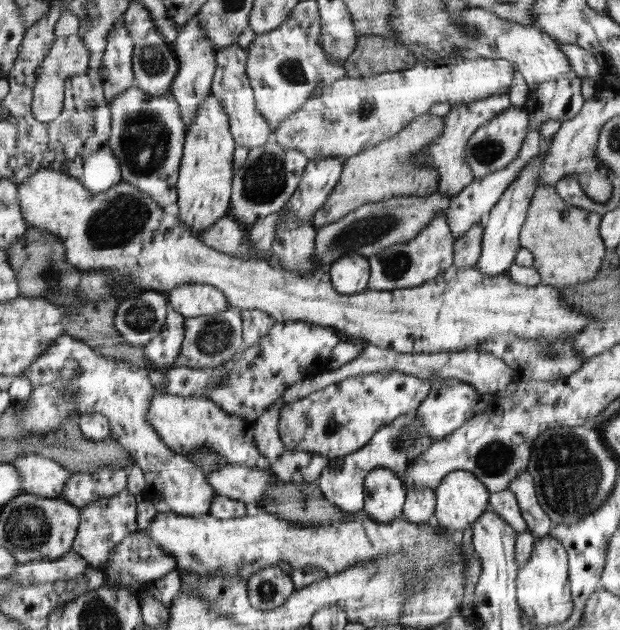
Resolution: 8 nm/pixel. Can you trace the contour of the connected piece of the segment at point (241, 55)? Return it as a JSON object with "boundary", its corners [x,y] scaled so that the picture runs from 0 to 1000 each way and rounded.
{"boundary":[[[384,70],[350,79],[350,111],[340,149],[355,157],[355,163],[363,170],[361,179],[368,183],[371,211],[381,222],[381,230],[392,230],[406,238],[427,230],[440,216],[435,211],[434,195],[429,195],[427,186],[416,176],[406,133],[397,119],[397,94],[400,94],[397,81],[398,78],[390,78]]]}

